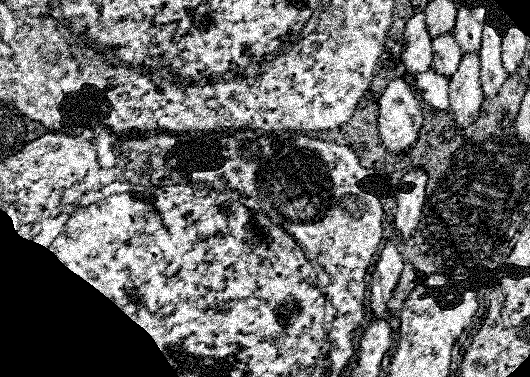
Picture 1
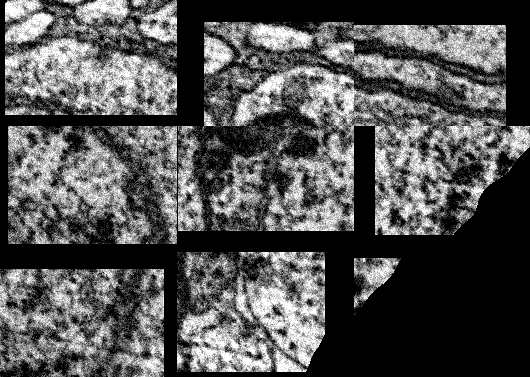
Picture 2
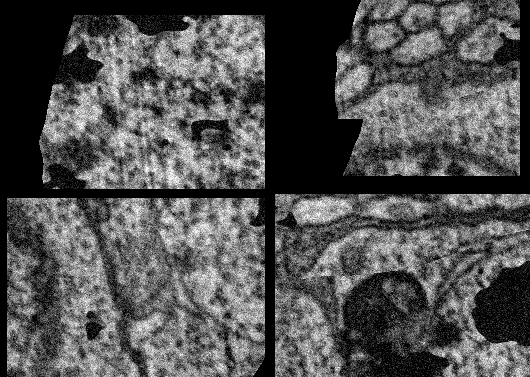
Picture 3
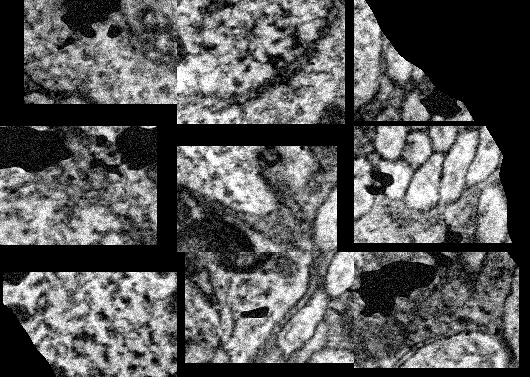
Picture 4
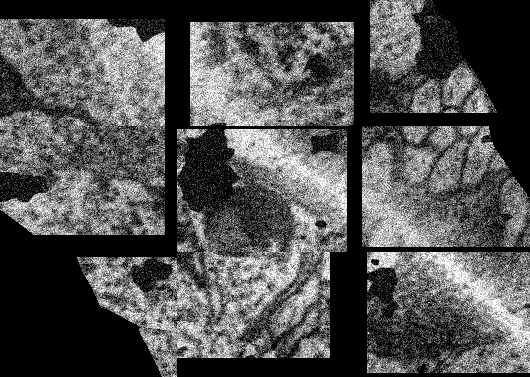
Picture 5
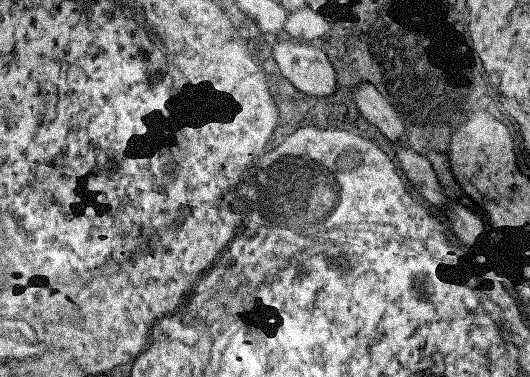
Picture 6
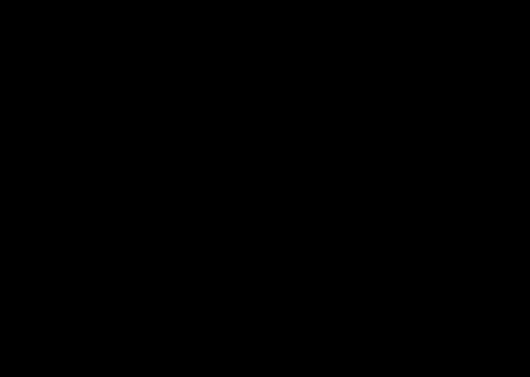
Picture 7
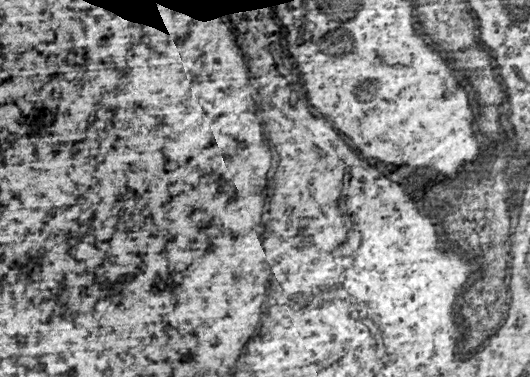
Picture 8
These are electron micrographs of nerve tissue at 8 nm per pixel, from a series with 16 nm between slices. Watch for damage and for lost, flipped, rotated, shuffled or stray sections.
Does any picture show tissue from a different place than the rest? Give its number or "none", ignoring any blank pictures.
8

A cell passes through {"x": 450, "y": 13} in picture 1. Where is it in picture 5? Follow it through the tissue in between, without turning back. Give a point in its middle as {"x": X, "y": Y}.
{"x": 460, "y": 78}

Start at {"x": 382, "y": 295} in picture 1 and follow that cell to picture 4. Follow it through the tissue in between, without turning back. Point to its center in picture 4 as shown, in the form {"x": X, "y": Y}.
{"x": 301, "y": 326}

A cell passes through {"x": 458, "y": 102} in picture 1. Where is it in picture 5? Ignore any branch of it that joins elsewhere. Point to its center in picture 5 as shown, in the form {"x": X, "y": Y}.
{"x": 446, "y": 178}

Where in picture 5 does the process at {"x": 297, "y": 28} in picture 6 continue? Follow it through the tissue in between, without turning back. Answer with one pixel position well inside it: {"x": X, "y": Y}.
{"x": 417, "y": 160}

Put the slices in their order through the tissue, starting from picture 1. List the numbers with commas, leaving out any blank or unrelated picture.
1, 6, 2, 3, 4, 5

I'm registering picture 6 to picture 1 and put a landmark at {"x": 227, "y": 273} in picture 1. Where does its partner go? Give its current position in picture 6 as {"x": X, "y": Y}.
{"x": 354, "y": 310}

